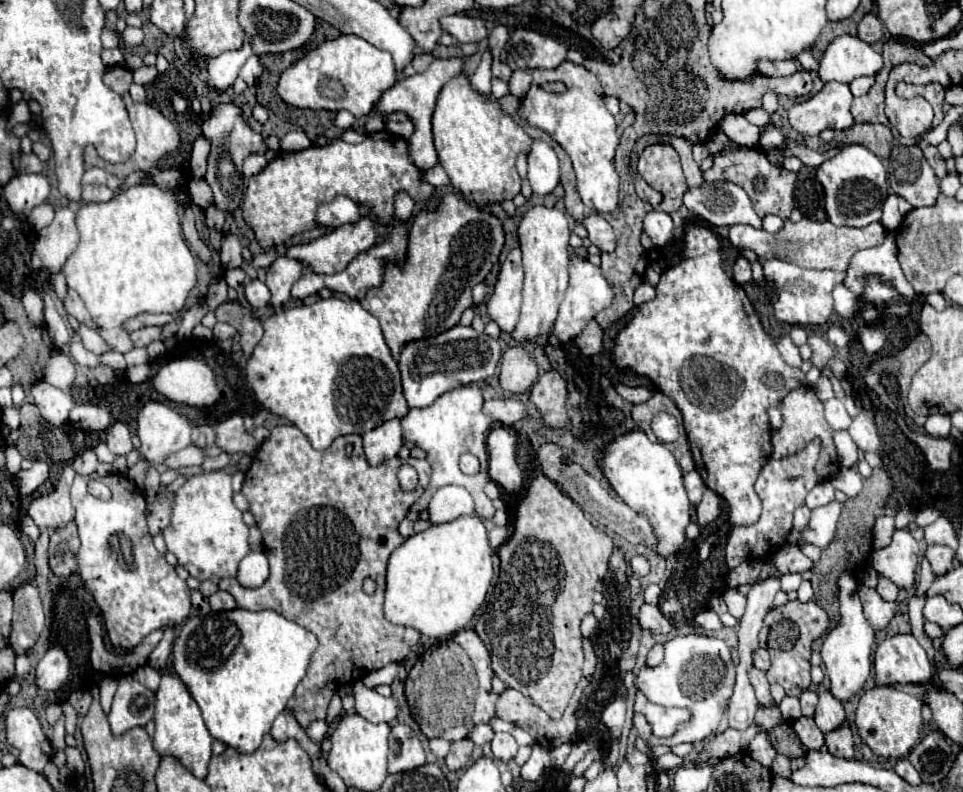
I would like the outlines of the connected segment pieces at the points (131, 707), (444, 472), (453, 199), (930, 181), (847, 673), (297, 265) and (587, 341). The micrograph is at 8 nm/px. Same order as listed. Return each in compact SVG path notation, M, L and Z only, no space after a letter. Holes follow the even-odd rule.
M123 676L115 692L111 712L107 714L113 736L121 736L135 726L145 726L153 718L153 706L155 694L131 676Z
M461 386L457 390L445 392L443 396L439 396L431 406L427 408L411 408L409 414L401 420L401 428L403 428L403 440L413 442L415 446L419 446L425 454L427 460L431 464L431 480L429 486L425 488L425 492L421 494L421 498L411 506L413 512L421 512L427 510L427 504L431 500L431 496L447 484L455 484L455 486L463 486L471 492L473 500L475 500L475 512L479 518L483 520L491 520L495 514L495 508L491 504L491 500L485 496L483 486L489 480L487 474L487 448L485 448L485 436L487 430L491 426L491 418L485 416L481 412L483 406L483 396L481 390L477 386ZM471 452L479 458L481 468L479 474L475 476L467 476L459 470L459 456Z
M447 194L437 210L415 216L405 260L401 264L387 264L383 282L377 288L369 288L361 300L361 306L381 322L385 342L395 360L401 354L401 342L433 336L437 334L437 326L441 332L459 324L463 310L473 304L473 286L485 280L499 260L501 248L501 222L457 194Z
M917 144L893 148L889 158L889 186L913 208L933 206L939 196L939 178Z
M843 572L839 578L839 610L841 610L841 620L833 630L825 634L821 660L825 664L825 674L829 676L831 682L829 692L837 700L847 702L865 688L865 682L871 672L871 650L875 642L875 630L869 626L863 614L861 600L857 596L857 578L851 572Z
M277 256L267 270L267 286L271 290L271 306L281 306L289 300L293 282L301 278L305 264L289 256Z
M589 322L589 326L579 336L579 348L585 356L593 356L603 348L603 330L597 322Z

